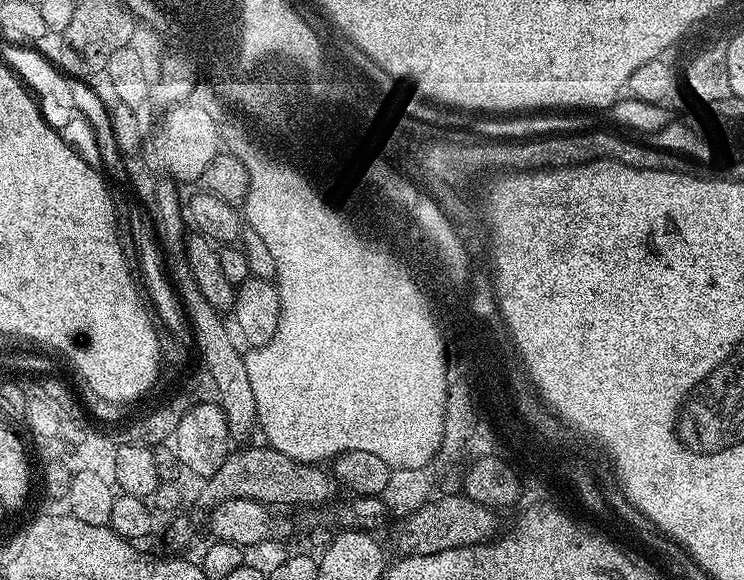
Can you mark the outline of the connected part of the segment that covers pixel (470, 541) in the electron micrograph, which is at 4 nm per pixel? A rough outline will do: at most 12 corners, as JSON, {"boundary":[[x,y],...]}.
{"boundary":[[449,494],[401,529],[404,554],[489,543],[499,515]]}

